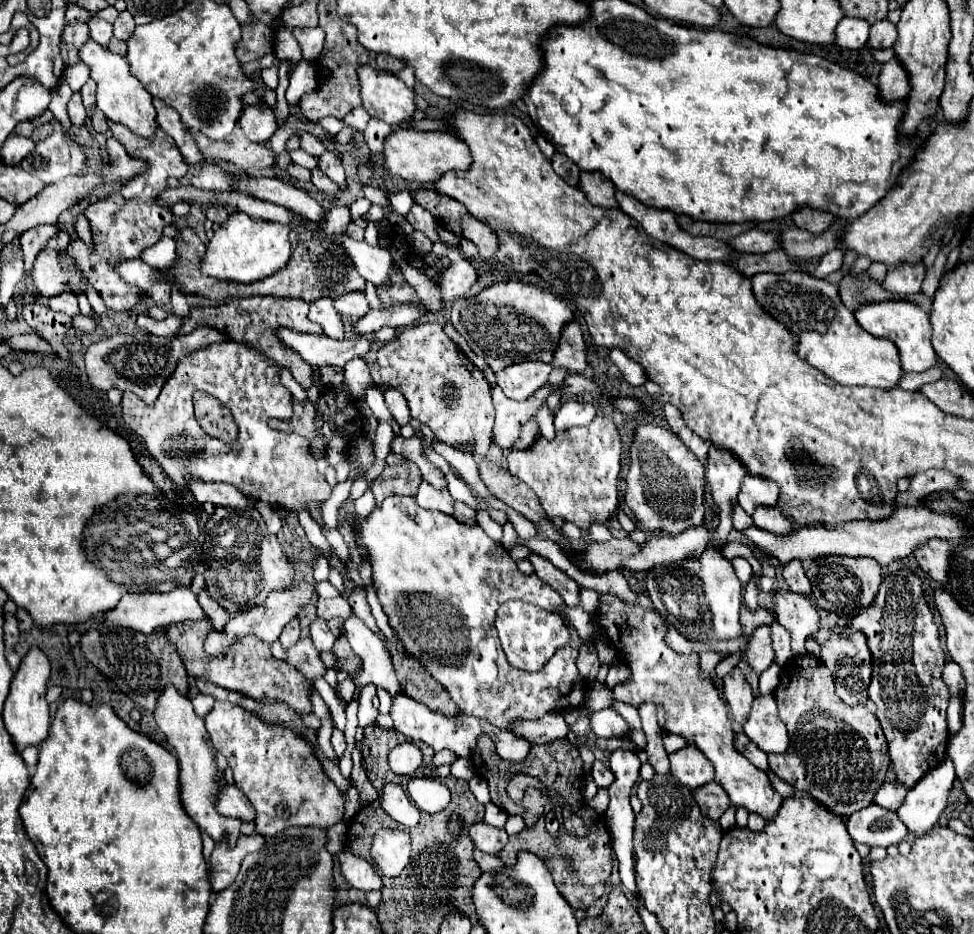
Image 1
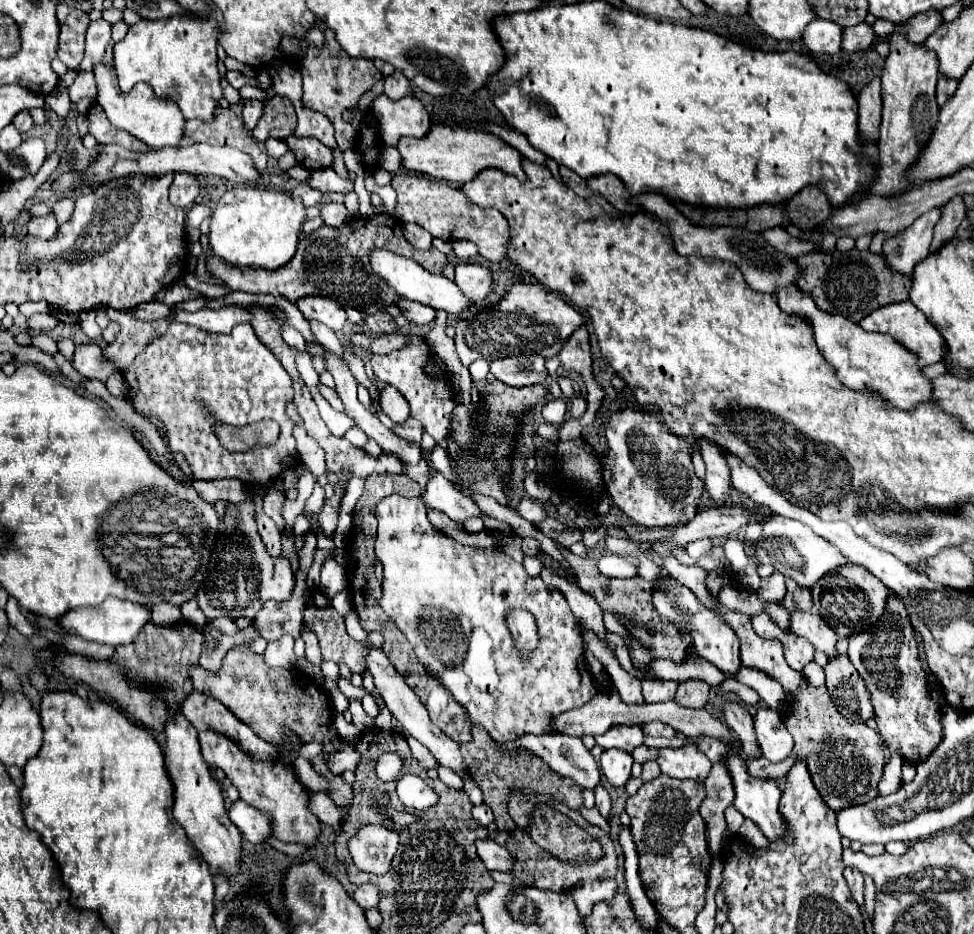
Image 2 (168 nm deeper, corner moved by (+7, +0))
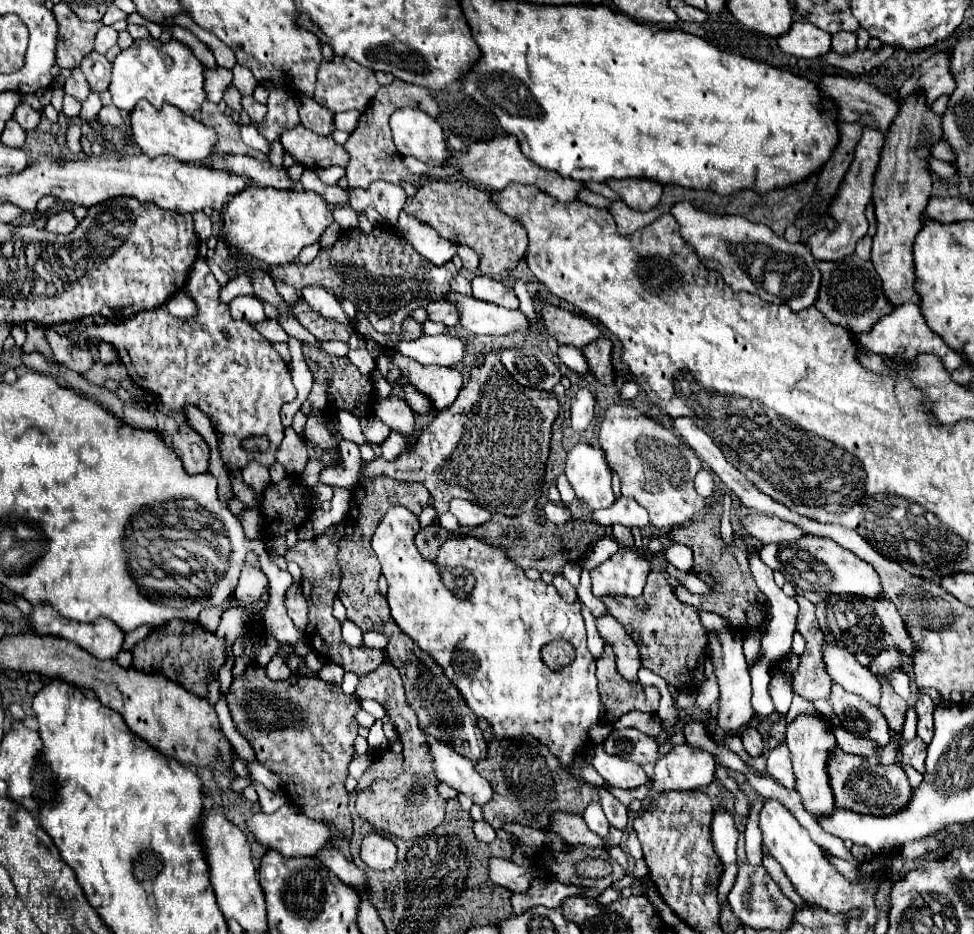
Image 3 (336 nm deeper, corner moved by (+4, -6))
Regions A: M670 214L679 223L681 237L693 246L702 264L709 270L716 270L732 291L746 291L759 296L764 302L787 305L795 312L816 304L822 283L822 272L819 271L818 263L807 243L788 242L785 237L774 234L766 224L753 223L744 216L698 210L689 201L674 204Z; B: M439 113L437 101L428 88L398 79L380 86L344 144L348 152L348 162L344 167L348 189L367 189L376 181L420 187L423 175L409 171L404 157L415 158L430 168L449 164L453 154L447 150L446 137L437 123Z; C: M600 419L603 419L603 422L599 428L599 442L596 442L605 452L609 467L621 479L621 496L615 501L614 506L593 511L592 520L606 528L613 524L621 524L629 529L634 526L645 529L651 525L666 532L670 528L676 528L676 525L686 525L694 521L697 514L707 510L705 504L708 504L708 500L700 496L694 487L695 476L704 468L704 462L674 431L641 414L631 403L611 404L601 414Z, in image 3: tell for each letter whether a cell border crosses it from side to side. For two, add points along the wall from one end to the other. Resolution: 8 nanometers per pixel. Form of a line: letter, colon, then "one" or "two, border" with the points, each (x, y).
A: one
B: two, border (436, 119), (424, 111), (410, 107), (401, 107), (389, 117), (394, 146), (403, 157)
C: two, border (621, 495), (633, 498), (648, 514), (650, 524)

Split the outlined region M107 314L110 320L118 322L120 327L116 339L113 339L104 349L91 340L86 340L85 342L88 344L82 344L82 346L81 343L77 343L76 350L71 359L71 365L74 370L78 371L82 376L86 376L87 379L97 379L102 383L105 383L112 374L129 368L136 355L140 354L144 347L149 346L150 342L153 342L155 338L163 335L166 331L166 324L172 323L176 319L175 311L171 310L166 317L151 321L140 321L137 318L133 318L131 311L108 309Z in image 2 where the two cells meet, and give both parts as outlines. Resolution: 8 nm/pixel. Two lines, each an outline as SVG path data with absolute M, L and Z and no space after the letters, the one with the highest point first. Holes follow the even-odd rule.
M108 309L107 314L111 321L118 322L120 327L116 339L113 339L103 349L104 357L115 362L119 371L129 368L140 354L144 347L149 346L155 338L163 335L166 331L166 324L172 323L176 319L175 311L169 311L169 315L162 319L151 321L140 321L133 318L131 311L116 311Z
M86 340L88 344L77 343L71 359L71 365L87 379L97 379L105 383L112 374L119 371L115 362L104 357L103 349L94 341Z

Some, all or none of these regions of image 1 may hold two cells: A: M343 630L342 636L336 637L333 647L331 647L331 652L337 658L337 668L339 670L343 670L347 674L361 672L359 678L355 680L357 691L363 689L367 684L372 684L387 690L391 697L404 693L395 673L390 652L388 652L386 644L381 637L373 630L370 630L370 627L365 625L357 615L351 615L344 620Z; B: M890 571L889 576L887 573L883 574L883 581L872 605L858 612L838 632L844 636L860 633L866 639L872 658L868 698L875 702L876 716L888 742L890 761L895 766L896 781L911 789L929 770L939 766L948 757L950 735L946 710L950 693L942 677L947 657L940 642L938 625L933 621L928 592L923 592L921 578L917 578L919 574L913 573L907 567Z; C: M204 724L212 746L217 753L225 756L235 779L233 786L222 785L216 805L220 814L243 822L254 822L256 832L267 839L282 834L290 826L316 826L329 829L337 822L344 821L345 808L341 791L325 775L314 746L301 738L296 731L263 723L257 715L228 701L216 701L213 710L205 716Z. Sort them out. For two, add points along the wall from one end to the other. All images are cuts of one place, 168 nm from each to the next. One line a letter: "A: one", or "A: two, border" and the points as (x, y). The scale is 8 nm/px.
A: two, border (344, 634), (352, 651), (359, 658), (360, 670)
B: one
C: two, border (234, 785), (242, 792), (254, 809), (254, 821)

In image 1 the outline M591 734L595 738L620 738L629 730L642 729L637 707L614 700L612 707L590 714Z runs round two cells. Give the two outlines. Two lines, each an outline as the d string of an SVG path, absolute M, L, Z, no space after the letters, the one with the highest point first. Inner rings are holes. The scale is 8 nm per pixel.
M614 700L612 707L615 712L618 712L618 714L627 721L628 726L633 730L642 729L641 718L639 717L637 707L633 707L631 704L626 704L618 700Z
M613 707L604 708L590 714L591 734L595 738L620 738L632 728L627 721L613 710Z

